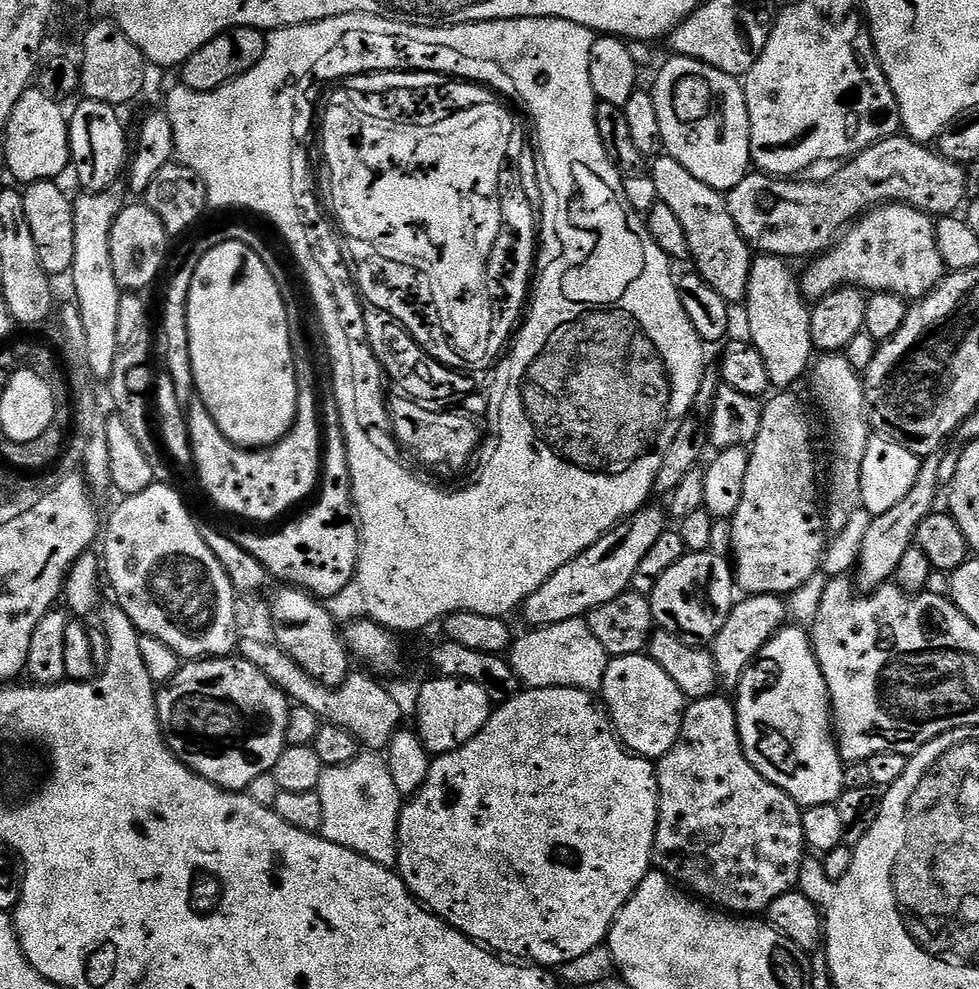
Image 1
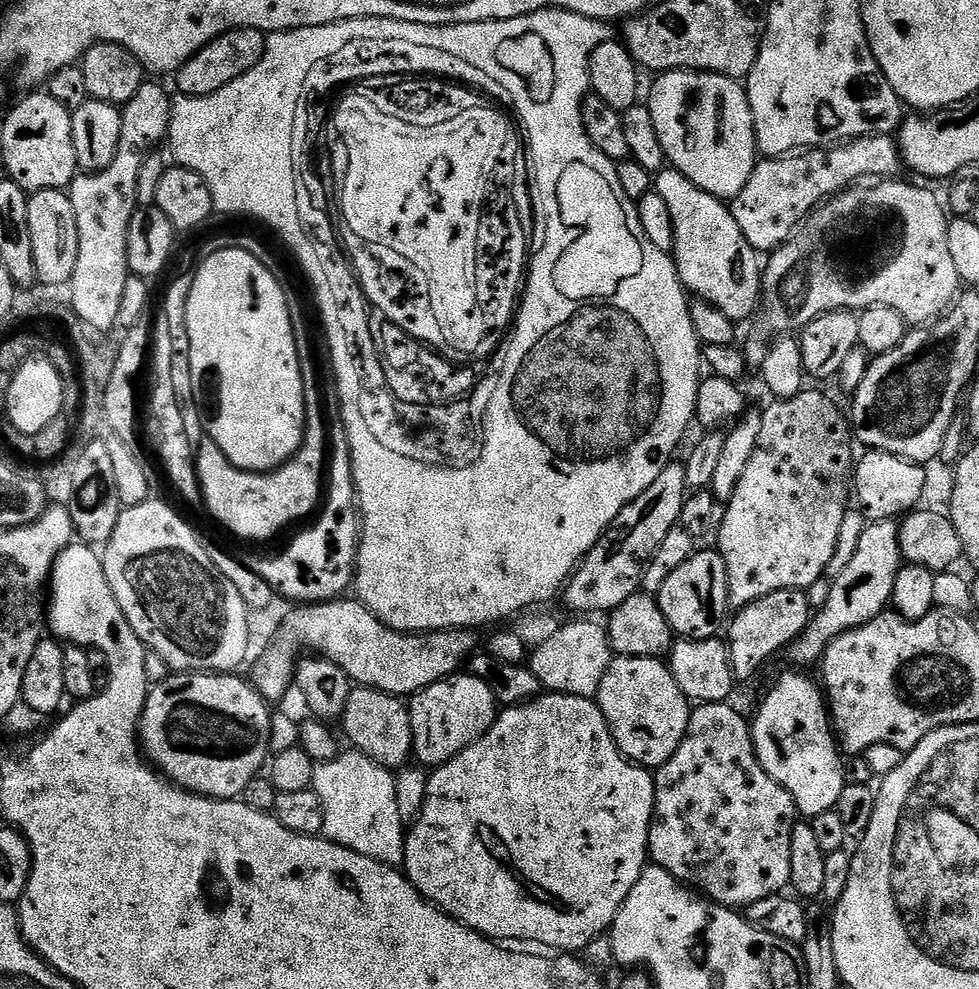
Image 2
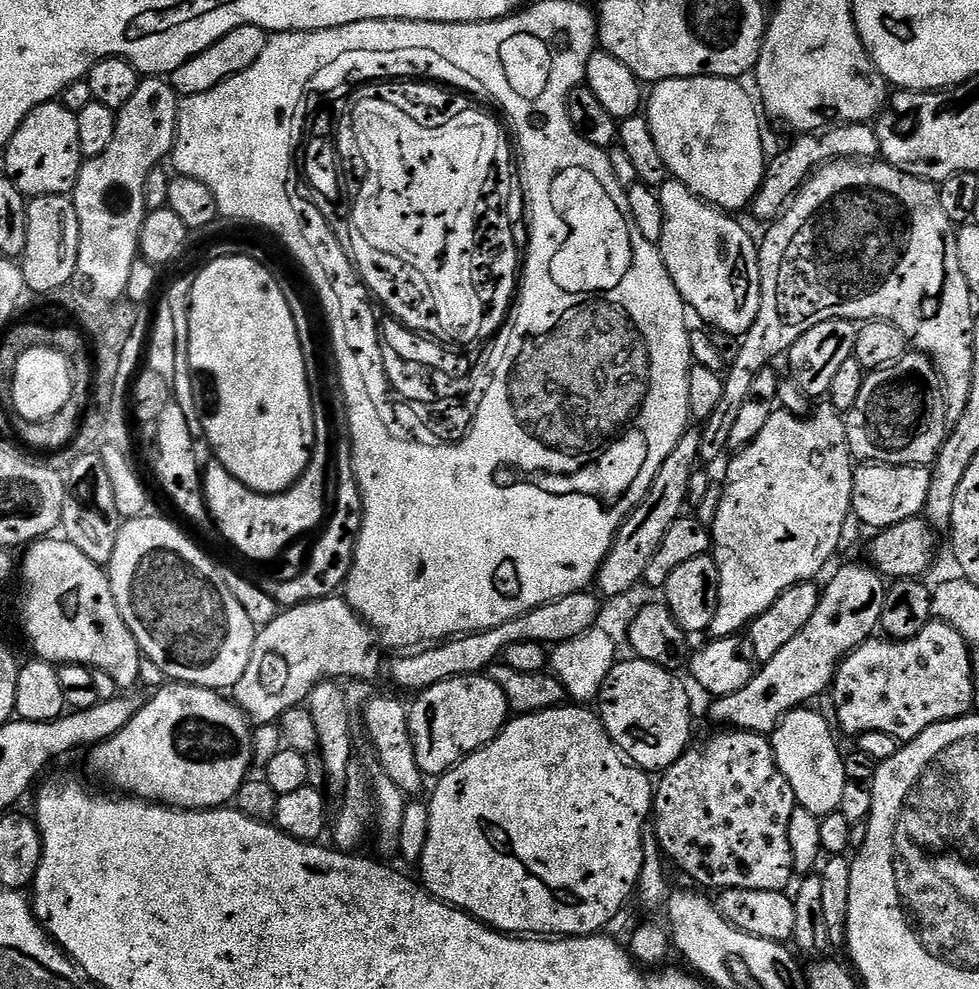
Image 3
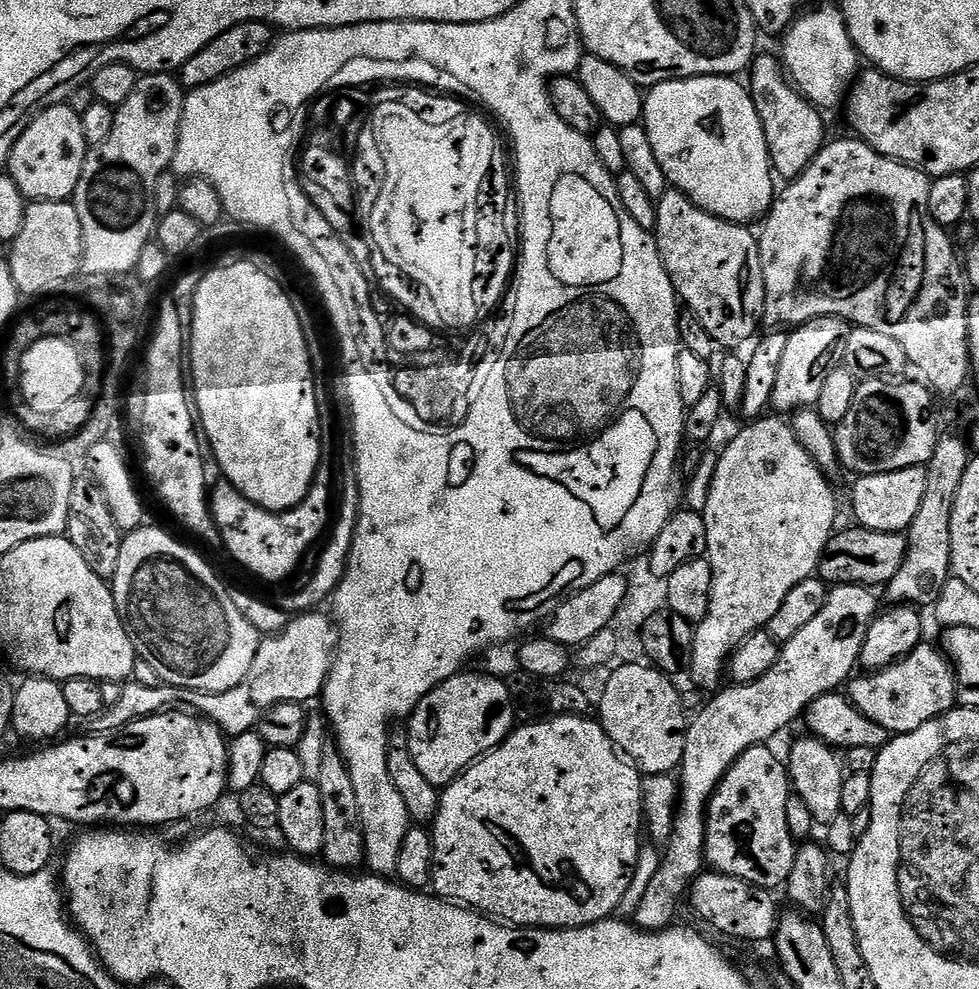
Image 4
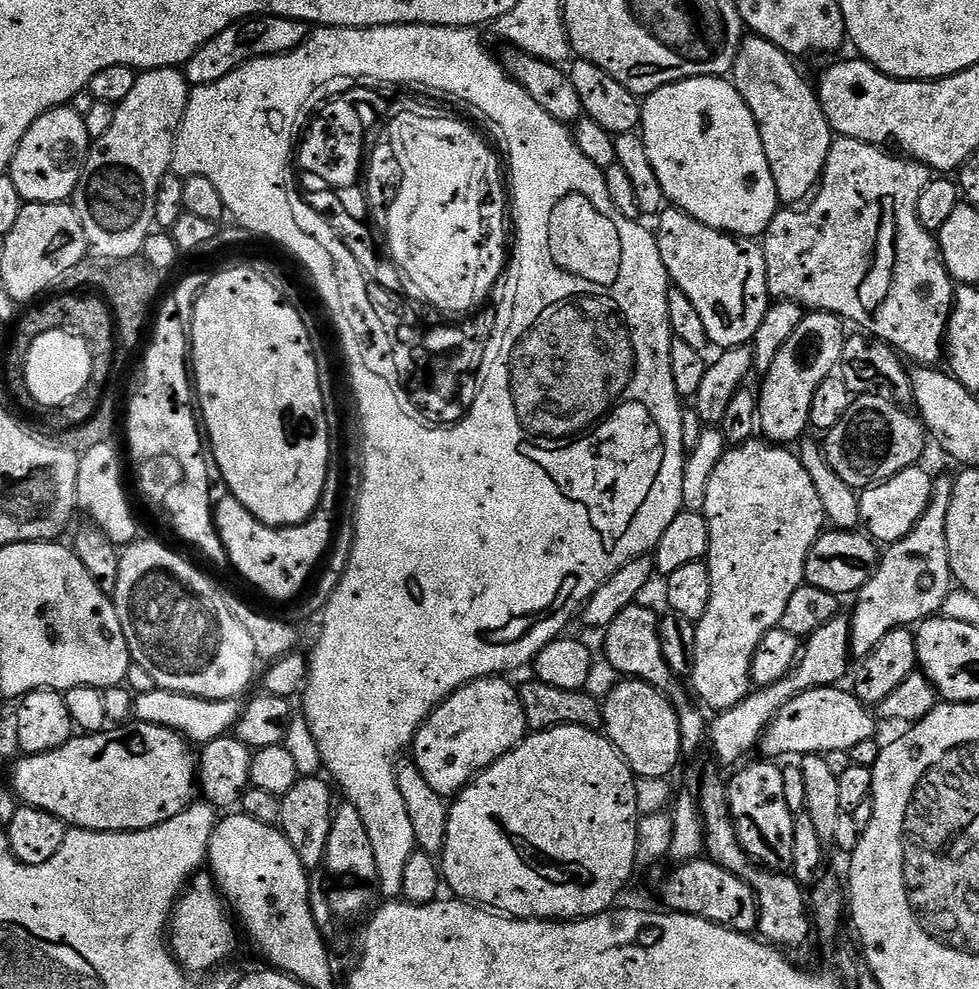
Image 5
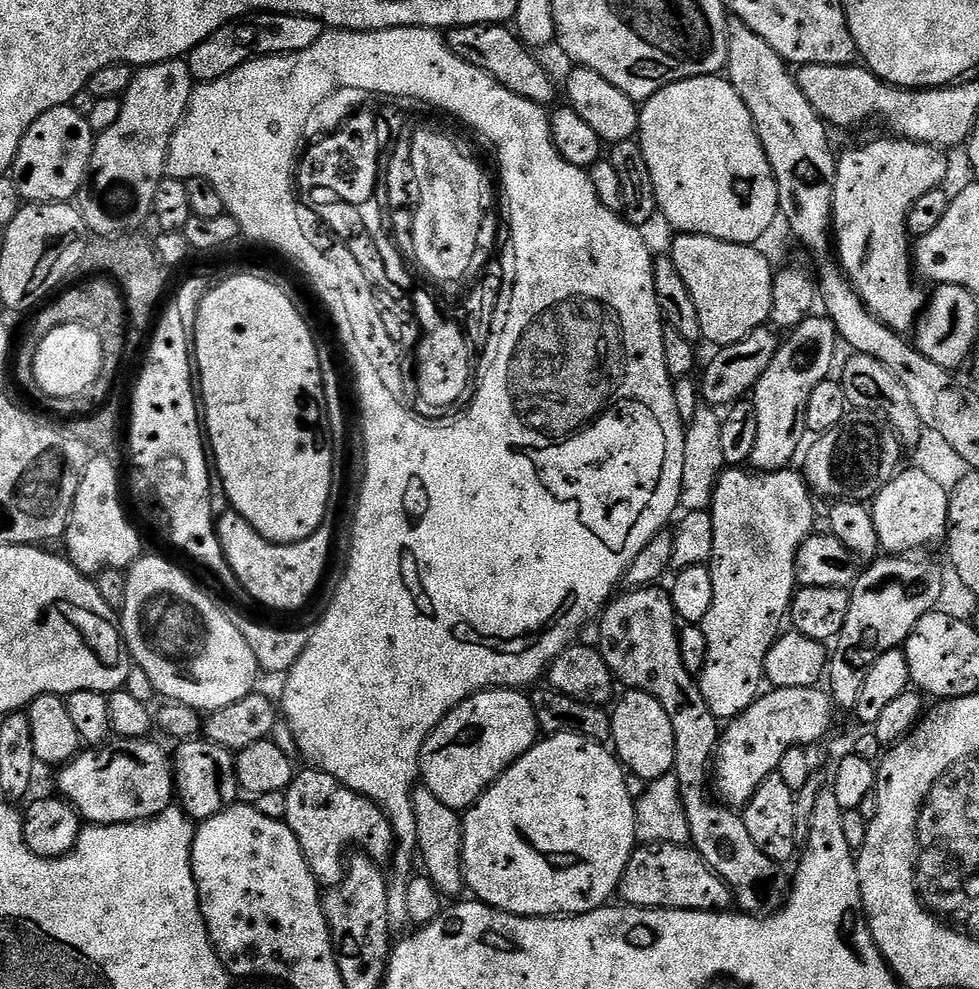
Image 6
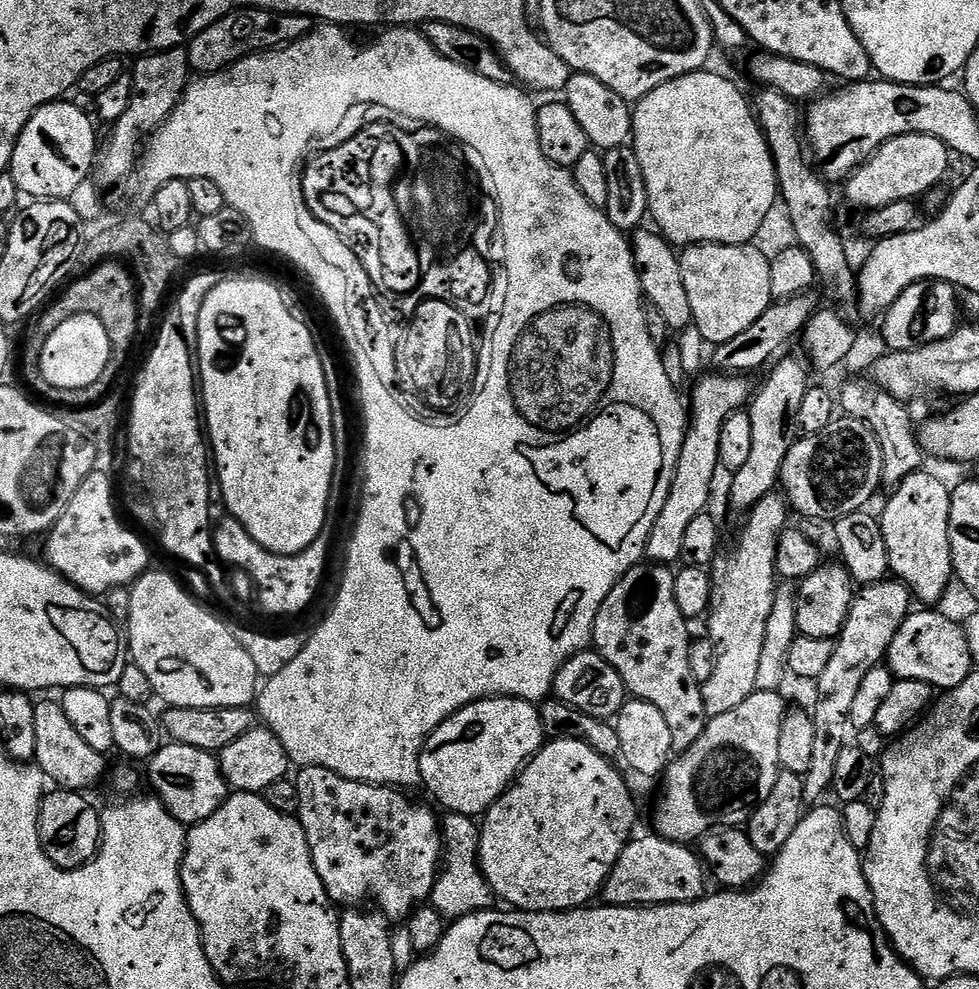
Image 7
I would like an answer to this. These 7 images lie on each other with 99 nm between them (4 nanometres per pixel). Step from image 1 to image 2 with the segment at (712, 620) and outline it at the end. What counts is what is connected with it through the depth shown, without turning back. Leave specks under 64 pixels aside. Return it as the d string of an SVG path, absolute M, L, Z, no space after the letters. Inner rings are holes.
M697 550L693 556L686 558L686 562L682 562L682 566L678 566L678 570L674 570L666 582L662 582L658 599L662 614L666 614L666 622L670 622L677 637L685 640L719 637L730 612L726 562L719 550Z

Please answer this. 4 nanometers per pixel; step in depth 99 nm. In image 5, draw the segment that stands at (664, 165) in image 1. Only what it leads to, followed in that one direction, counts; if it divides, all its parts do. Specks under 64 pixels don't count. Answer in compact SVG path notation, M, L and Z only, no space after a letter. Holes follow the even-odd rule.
M671 206L665 207L664 211L658 217L660 225L654 228L656 237L656 245L662 254L662 262L668 271L668 279L675 287L682 290L682 294L686 294L686 298L690 298L690 302L694 302L694 310L698 310L698 318L702 318L702 326L706 326L706 334L708 335L709 344L717 344L722 348L742 348L751 345L754 334L758 330L758 326L762 326L762 318L766 318L766 310L770 303L768 295L768 275L766 274L766 262L764 261L764 249L759 243L753 242L748 238L737 238L727 232L719 232L710 226L706 226L702 222L698 222L694 218L690 218L690 214L686 214L681 208Z

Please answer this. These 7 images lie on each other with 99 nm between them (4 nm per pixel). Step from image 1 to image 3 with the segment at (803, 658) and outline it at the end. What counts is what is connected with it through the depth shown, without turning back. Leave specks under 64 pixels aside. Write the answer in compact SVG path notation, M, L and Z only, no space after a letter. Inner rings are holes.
M805 706L786 713L770 739L778 770L786 774L786 782L790 782L790 790L794 790L797 805L823 818L840 810L842 790L846 790L850 781L846 778L842 748L832 737L833 725L830 720L828 725L826 717L812 710Z

